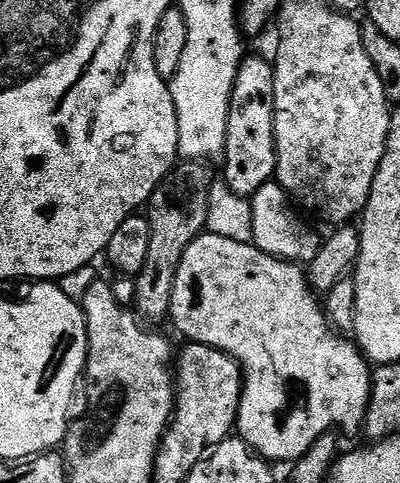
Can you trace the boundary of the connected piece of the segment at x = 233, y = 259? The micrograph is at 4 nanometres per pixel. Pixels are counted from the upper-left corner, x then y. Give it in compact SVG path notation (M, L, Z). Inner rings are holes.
M207 232L198 235L186 248L186 256L182 256L182 264L178 264L178 276L174 276L174 296L172 297L172 312L170 322L176 325L176 330L182 337L188 338L189 343L197 346L209 346L220 350L240 365L244 372L244 391L240 397L240 411L236 417L235 429L238 437L252 449L253 454L259 454L269 463L287 462L292 464L310 449L319 437L329 432L341 432L352 434L361 429L364 417L370 404L370 392L372 391L372 371L370 365L359 346L351 337L341 336L334 329L324 313L324 307L317 291L308 285L307 273L295 262L283 262L280 258L270 256L262 252L252 242L239 242L238 240L226 240L226 236L214 236Z

